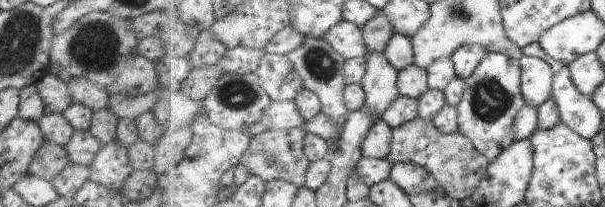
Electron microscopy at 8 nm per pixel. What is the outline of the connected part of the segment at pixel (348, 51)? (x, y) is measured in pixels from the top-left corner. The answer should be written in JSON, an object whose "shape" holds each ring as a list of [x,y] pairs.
{"shape":[[[347,20],[336,25],[323,39],[329,42],[346,61],[366,58],[370,53],[363,29]]]}

